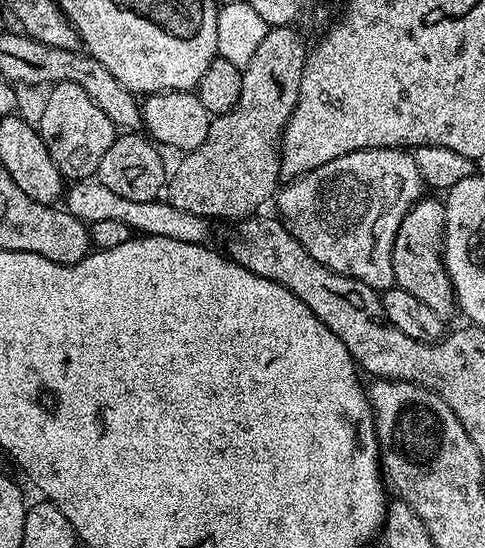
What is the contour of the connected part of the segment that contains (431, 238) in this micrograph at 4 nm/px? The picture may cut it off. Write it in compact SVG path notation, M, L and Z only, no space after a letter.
M421 198L412 205L412 209L402 218L398 234L394 238L392 265L394 266L395 287L410 290L414 298L426 302L434 314L451 317L456 308L456 296L452 292L452 283L444 269L442 241L444 238L444 200Z

